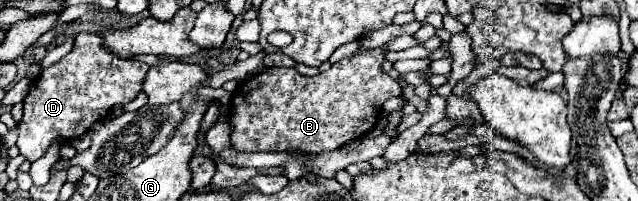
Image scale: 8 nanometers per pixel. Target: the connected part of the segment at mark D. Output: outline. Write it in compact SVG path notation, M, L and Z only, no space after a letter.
M79 33L73 51L55 65L43 69L23 99L23 119L19 121L17 137L21 155L35 161L47 153L53 141L63 141L61 137L75 139L87 133L89 127L107 117L113 107L125 105L139 95L147 69L149 67L141 61L127 61L111 55L107 47L103 47L99 35Z

